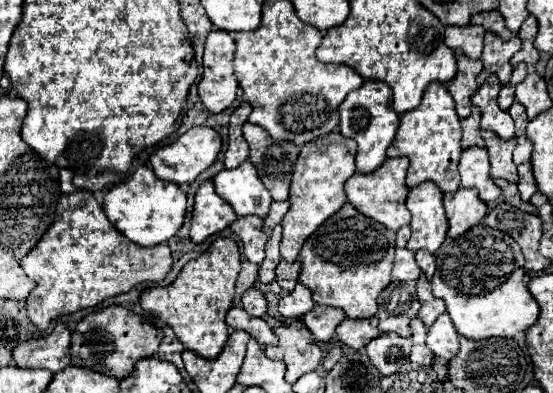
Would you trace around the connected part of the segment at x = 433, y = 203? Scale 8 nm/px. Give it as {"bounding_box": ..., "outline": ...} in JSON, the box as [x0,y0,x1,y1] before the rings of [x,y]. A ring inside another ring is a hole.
{"bounding_box":[406,181,448,253],"outline":[[[426,181],[410,189],[406,207],[412,213],[412,237],[406,243],[406,247],[412,253],[420,249],[436,253],[436,249],[444,243],[448,221],[444,215],[442,195],[444,193],[432,181]]]}

